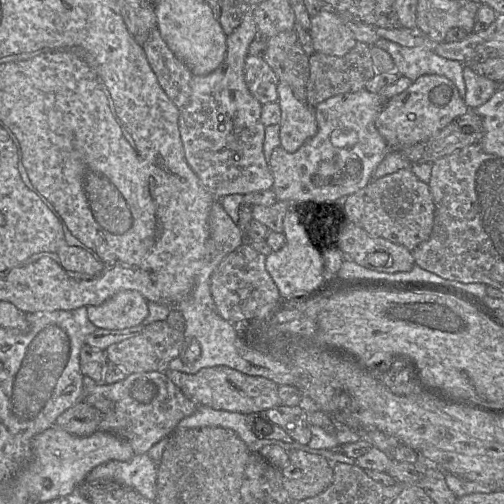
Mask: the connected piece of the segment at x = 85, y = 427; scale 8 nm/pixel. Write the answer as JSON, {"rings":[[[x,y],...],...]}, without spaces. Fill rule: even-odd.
{"rings":[[[79,401],[61,413],[54,425],[72,435],[87,437],[97,431],[101,418],[102,414],[97,408],[85,401]]]}

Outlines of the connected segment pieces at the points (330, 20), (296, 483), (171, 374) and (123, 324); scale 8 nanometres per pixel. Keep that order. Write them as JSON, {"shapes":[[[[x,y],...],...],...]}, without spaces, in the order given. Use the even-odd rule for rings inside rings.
{"shapes":[[[[330,7],[311,17],[309,30],[315,52],[341,57],[351,51],[357,41],[352,32]]],[[[289,450],[289,462],[281,470],[290,501],[312,498],[325,491],[334,479],[334,464],[326,457],[303,450]]],[[[228,366],[202,368],[196,374],[166,369],[166,376],[198,406],[209,406],[216,410],[240,412],[245,415],[265,412],[280,405],[278,385],[262,376],[251,376]]],[[[122,290],[98,306],[88,306],[91,323],[100,329],[125,329],[140,324],[148,315],[148,301],[136,290]]]]}

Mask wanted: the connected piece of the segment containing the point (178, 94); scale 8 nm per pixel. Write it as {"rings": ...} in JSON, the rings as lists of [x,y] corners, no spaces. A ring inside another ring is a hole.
{"rings":[[[157,28],[141,47],[161,88],[175,106],[183,110],[190,100],[192,72],[168,48]]]}

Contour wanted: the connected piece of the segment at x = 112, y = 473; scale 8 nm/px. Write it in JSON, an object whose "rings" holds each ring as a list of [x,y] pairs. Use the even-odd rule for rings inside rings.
{"rings":[[[168,437],[162,438],[147,453],[134,455],[128,461],[111,460],[98,465],[86,476],[86,482],[112,480],[131,487],[149,500],[156,499],[157,464]]]}

